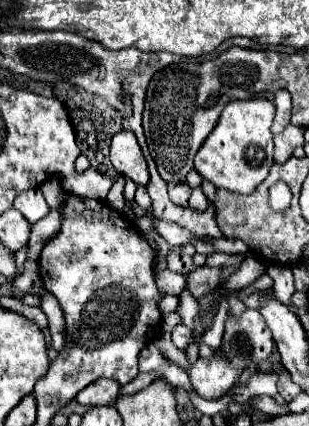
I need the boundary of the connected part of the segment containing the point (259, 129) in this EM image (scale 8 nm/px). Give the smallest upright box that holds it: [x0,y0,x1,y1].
[195,97,275,195]

